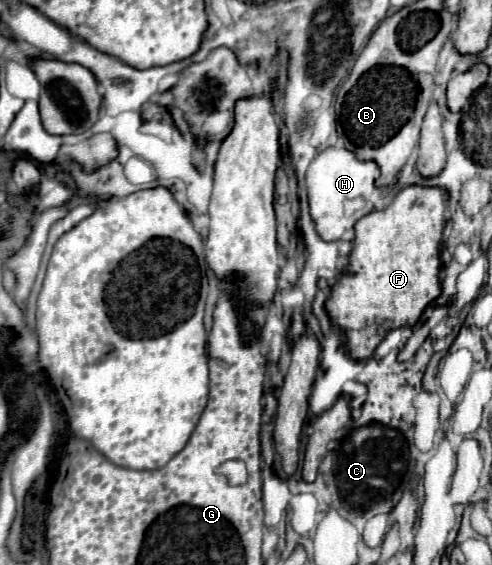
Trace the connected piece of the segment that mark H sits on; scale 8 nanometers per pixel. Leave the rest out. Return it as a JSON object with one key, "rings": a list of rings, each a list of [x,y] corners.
{"rings":[[[329,146],[313,158],[307,168],[307,192],[311,216],[323,240],[341,240],[363,216],[389,206],[393,197],[390,197],[387,191],[397,192],[400,186],[395,183],[389,187],[378,187],[375,184],[377,176],[379,166],[375,166],[375,162],[363,162],[355,158],[355,154],[351,154],[351,150],[347,148]]]}

